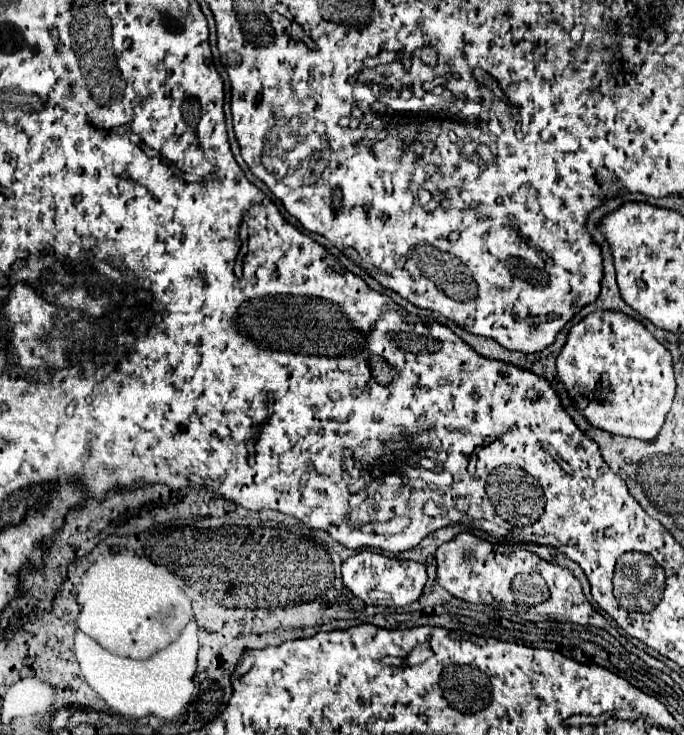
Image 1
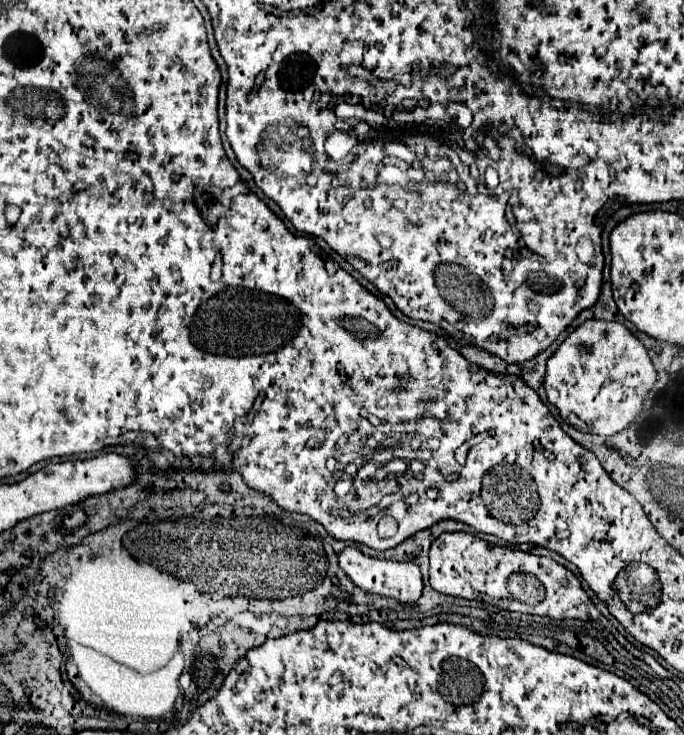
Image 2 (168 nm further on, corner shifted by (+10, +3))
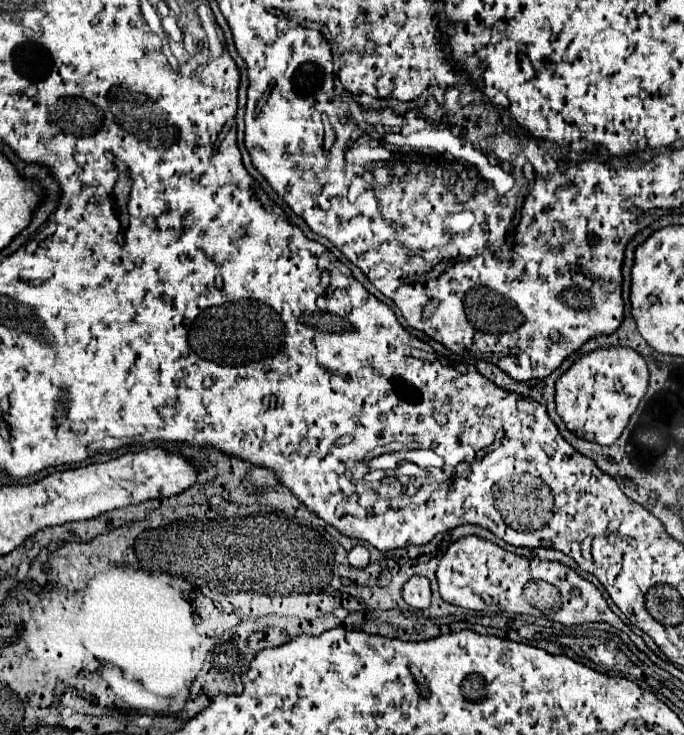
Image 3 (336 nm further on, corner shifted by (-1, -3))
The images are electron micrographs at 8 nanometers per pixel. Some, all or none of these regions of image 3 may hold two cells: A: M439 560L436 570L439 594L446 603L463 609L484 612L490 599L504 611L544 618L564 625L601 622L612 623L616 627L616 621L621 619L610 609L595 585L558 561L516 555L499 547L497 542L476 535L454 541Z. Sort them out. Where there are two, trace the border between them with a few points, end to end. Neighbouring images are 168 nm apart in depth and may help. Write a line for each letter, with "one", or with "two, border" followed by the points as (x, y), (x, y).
A: one

